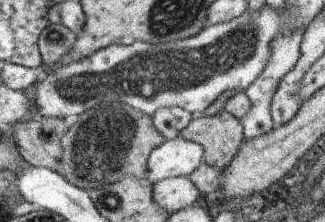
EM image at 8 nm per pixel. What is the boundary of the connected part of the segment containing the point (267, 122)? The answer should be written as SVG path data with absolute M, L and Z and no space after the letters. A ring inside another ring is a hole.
M302 26L299 30L291 31L288 35L278 34L274 38L269 51L269 58L262 70L262 73L255 79L246 89L245 94L251 101L246 117L243 117L241 123L243 125L244 140L254 139L259 135L268 133L274 126L273 119L271 118L271 103L276 93L277 87L280 85L281 79L296 65L300 59L301 43L303 40L303 33L305 27Z

